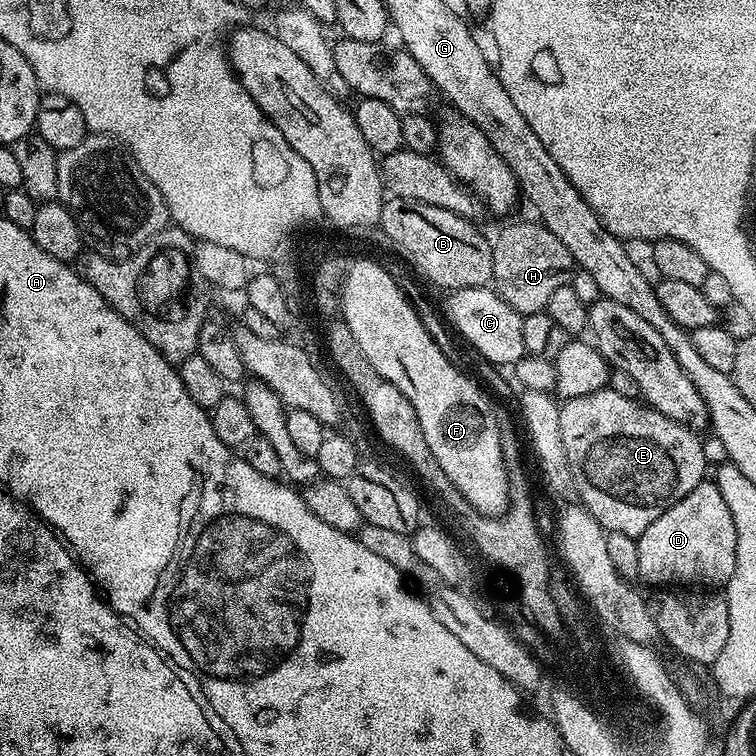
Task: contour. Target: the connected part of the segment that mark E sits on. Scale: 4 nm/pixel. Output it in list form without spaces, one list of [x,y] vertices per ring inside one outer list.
[[[606,387],[601,392],[582,394],[582,398],[564,400],[559,407],[562,441],[565,446],[566,457],[569,458],[570,470],[573,474],[575,495],[578,497],[579,503],[583,508],[604,527],[604,531],[607,533],[630,534],[638,538],[644,533],[646,526],[650,526],[650,522],[654,522],[654,518],[662,518],[662,514],[666,510],[670,510],[670,506],[674,506],[674,502],[686,498],[686,494],[690,494],[690,490],[694,490],[694,486],[698,486],[706,479],[706,472],[704,472],[704,444],[696,437],[699,435],[689,425],[679,424],[670,418],[666,418],[666,414],[655,412],[655,410],[648,407],[647,404],[641,402],[639,399],[623,397],[621,394],[616,394],[609,387]]]

